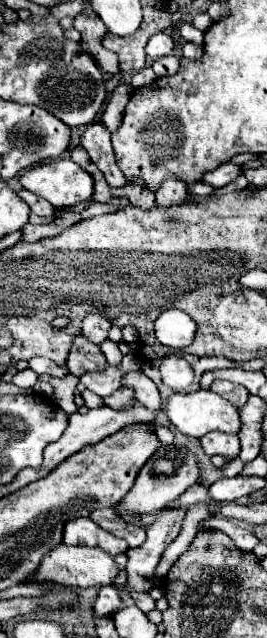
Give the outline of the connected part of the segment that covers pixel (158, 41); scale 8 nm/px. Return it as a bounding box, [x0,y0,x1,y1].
[147,32,175,60]

